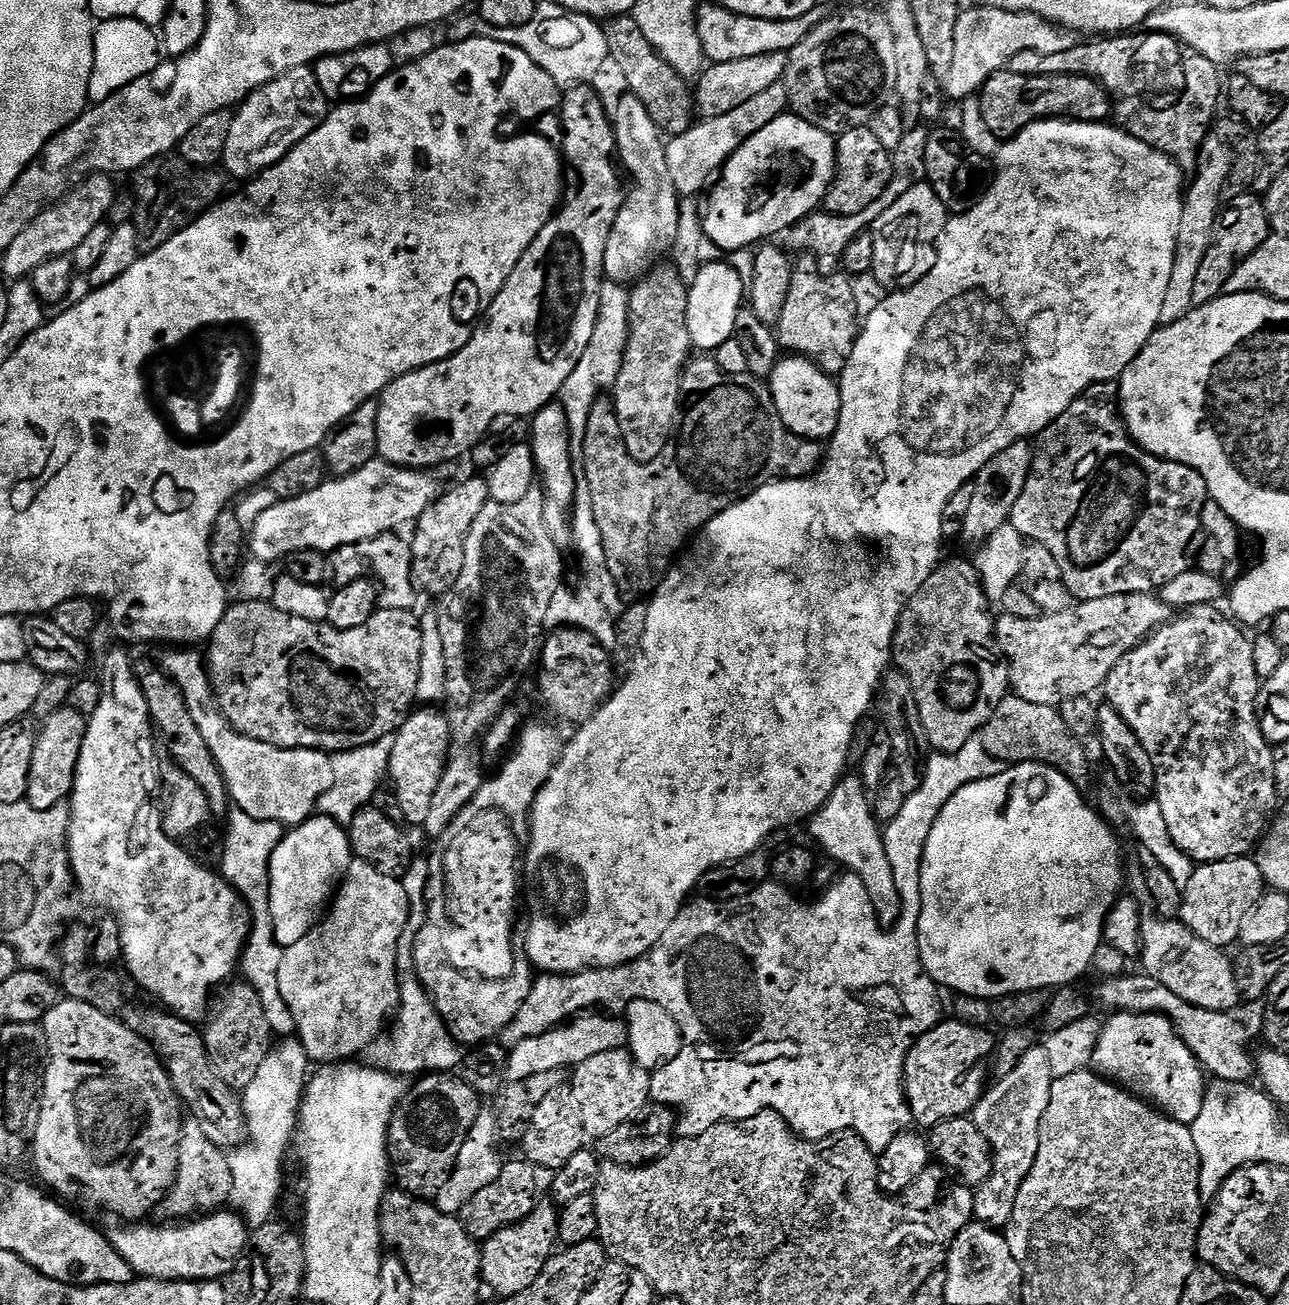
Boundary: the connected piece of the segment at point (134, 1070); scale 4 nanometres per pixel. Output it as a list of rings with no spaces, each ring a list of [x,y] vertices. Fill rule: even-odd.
[[[61,999],[44,1015],[42,1027],[48,1039],[44,1094],[40,1097],[38,1130],[30,1149],[37,1174],[59,1197],[69,1196],[80,1204],[105,1208],[124,1222],[143,1221],[176,1180],[178,1142],[186,1119],[163,1060],[148,1041],[134,1034],[116,1016],[107,1016],[86,1002]]]

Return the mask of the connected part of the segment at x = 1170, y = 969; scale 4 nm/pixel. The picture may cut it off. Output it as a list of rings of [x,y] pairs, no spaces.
[[[1129,863],[1126,868],[1127,891],[1141,905],[1141,951],[1139,961],[1144,962],[1143,971],[1162,986],[1178,994],[1185,1002],[1202,1006],[1215,1012],[1232,1012],[1242,1004],[1240,987],[1236,981],[1233,961],[1228,952],[1216,948],[1210,942],[1198,938],[1179,918],[1168,919],[1157,915],[1153,908],[1150,890],[1147,889],[1145,869]]]

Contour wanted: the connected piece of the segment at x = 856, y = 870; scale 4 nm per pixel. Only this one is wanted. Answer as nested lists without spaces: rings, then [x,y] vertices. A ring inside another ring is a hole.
[[[848,774],[838,781],[828,801],[812,813],[807,824],[809,834],[844,867],[844,870],[862,882],[881,925],[895,925],[900,919],[902,885],[896,881],[893,857],[886,854],[884,833],[876,817],[872,815],[872,800],[859,775]]]

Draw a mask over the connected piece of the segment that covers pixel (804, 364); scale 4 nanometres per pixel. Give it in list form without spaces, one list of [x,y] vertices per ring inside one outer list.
[[[788,354],[774,366],[770,387],[774,406],[791,432],[817,442],[831,440],[838,430],[842,398],[839,383],[829,373],[823,372],[813,360],[805,356]]]

